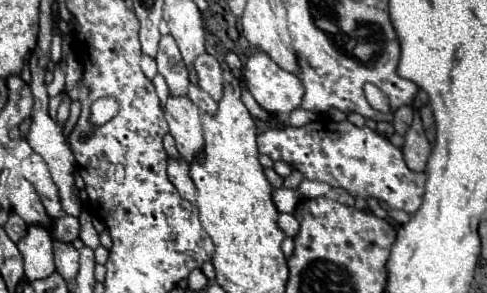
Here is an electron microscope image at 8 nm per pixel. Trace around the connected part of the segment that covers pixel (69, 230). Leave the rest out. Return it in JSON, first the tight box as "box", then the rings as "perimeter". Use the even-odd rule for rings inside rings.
{"box":[52,216,80,242],"perimeter":[[[64,216],[62,220],[52,222],[52,238],[58,236],[58,240],[74,242],[80,234],[80,222],[76,216]]]}

